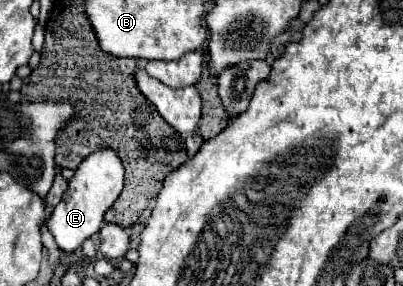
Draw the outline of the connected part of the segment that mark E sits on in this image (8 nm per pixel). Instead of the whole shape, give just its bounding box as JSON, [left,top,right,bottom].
[48,150,124,252]

